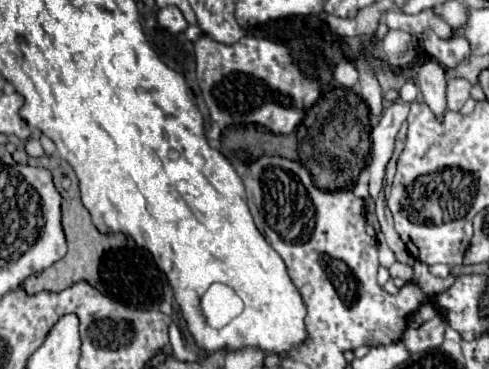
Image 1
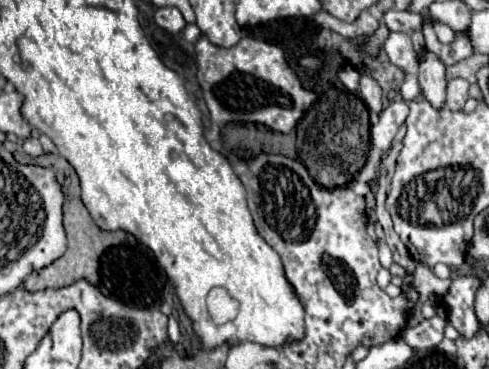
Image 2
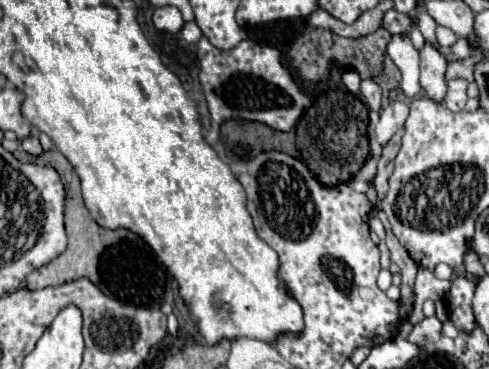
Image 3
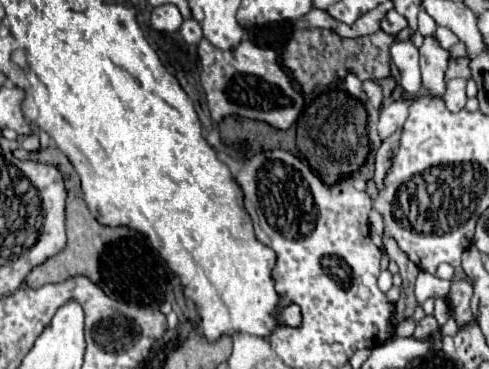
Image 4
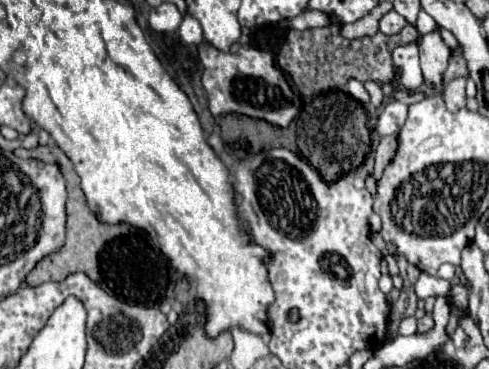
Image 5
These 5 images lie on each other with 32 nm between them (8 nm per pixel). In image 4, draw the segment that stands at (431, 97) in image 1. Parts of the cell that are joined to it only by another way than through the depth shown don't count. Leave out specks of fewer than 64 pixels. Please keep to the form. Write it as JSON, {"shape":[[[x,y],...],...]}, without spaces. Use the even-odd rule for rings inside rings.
{"shape":[[[426,38],[420,48],[420,70],[422,86],[432,94],[442,98],[446,92],[444,72],[448,66],[448,52],[438,44],[436,38]]]}

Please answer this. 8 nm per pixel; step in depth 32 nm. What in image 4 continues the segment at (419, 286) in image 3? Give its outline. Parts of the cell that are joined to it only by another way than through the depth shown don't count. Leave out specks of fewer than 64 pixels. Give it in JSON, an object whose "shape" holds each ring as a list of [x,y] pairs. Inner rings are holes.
{"shape":[[[420,270],[418,278],[416,278],[416,300],[418,300],[420,306],[428,298],[446,298],[448,290],[450,290],[450,282],[448,280],[444,284],[444,280],[436,278],[434,274],[430,274],[426,270]]]}

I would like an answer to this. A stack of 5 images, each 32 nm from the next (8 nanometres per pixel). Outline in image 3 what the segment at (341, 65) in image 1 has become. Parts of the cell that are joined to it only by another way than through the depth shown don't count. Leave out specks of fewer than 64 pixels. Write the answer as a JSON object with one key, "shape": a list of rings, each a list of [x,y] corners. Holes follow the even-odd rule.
{"shape":[[[346,70],[346,72],[342,72],[342,82],[344,82],[344,86],[346,86],[350,92],[360,94],[360,76],[358,76],[356,70]]]}

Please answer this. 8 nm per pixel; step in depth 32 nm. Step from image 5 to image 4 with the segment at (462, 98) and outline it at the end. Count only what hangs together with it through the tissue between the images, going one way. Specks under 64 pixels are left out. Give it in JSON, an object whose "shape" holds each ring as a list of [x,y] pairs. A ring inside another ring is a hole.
{"shape":[[[462,78],[450,80],[442,100],[450,112],[460,112],[466,106],[466,80]]]}

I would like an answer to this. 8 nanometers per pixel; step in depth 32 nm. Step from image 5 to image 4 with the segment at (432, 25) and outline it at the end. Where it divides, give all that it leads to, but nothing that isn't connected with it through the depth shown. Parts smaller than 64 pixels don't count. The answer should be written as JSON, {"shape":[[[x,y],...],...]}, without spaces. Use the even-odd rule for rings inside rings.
{"shape":[[[424,8],[418,14],[418,30],[422,32],[422,36],[434,36],[434,30],[436,30],[436,22],[428,16]]]}

